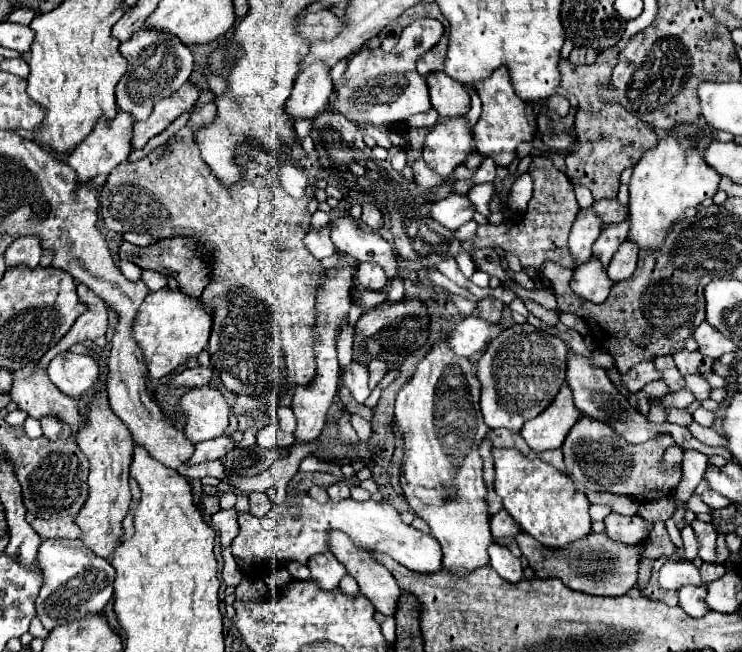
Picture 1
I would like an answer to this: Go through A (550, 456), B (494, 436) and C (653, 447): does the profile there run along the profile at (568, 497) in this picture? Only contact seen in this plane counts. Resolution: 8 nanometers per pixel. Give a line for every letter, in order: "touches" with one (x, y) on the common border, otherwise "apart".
A: touches (550, 464)
B: touches (513, 448)
C: touches (575, 482)

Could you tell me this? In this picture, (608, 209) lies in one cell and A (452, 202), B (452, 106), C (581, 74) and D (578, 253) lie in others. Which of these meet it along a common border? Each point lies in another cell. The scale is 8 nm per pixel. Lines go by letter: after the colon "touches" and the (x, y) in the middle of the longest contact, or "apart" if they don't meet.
A: apart
B: apart
C: touches (605, 198)
D: touches (597, 215)

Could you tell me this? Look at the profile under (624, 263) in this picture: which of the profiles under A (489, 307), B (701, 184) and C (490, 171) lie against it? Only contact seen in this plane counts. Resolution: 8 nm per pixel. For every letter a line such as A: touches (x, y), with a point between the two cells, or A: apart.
A: apart
B: touches (634, 244)
C: apart

